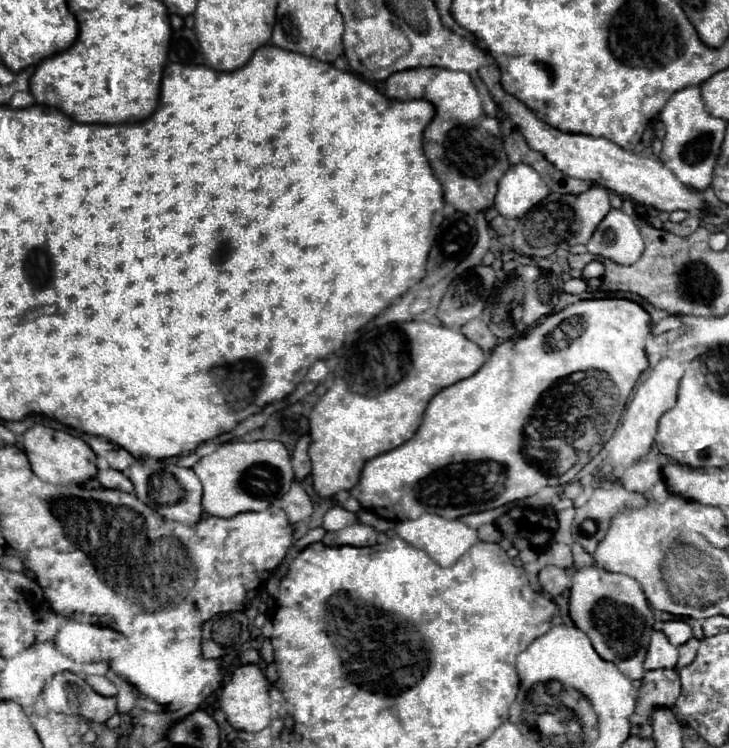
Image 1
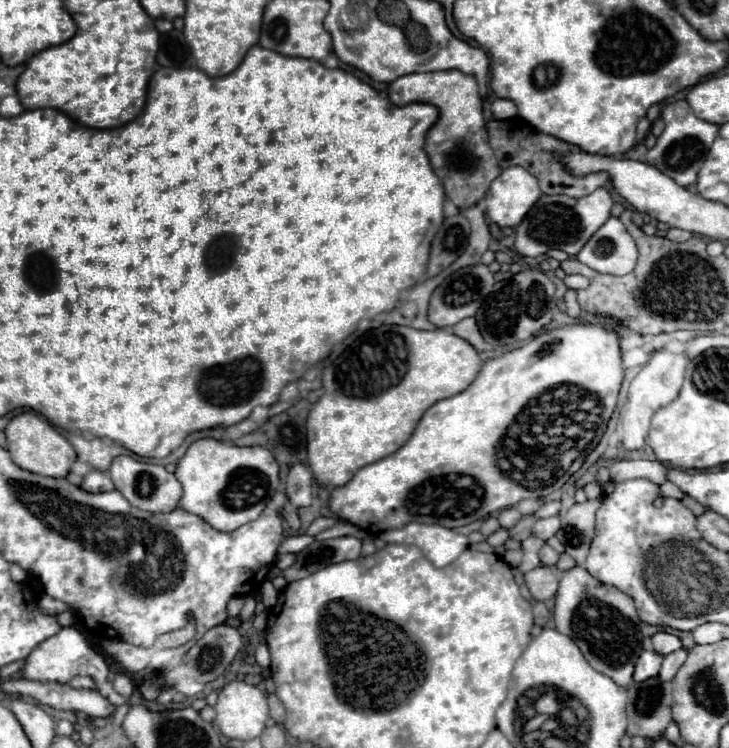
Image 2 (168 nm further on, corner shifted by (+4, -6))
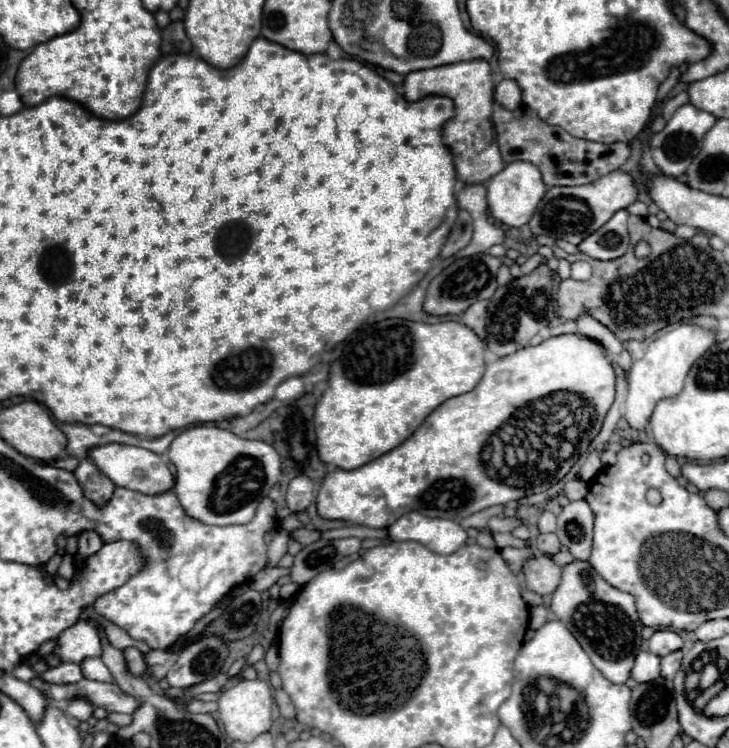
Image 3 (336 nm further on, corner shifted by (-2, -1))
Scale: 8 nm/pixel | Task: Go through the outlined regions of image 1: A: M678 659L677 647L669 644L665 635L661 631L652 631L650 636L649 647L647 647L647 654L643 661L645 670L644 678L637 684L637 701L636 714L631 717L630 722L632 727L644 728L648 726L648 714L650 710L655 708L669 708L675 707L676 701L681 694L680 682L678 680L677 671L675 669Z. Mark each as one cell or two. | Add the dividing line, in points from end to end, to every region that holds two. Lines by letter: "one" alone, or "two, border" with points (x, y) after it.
A: two, border (674, 669), (659, 668), (645, 671)

